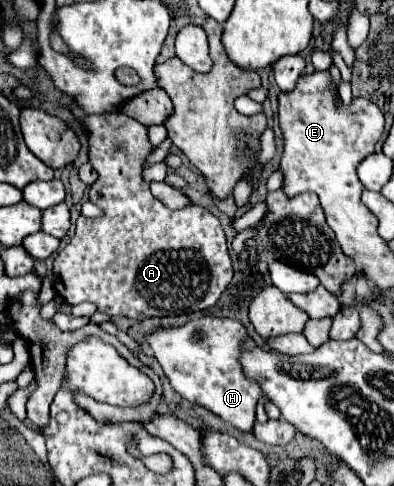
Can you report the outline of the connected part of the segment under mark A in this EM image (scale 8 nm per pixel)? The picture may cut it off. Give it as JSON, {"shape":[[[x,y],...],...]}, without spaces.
{"shape":[[[111,113],[111,115],[87,115],[81,119],[83,127],[85,127],[85,135],[87,135],[87,143],[89,143],[89,163],[93,165],[93,169],[99,173],[99,179],[91,185],[89,189],[89,199],[103,209],[103,217],[101,219],[85,219],[85,217],[79,217],[77,219],[77,229],[75,229],[75,235],[71,237],[71,241],[65,245],[63,251],[59,251],[59,255],[55,257],[55,293],[59,297],[63,297],[69,305],[75,305],[75,303],[81,303],[81,301],[89,301],[97,307],[97,311],[109,315],[109,317],[117,317],[117,315],[125,315],[129,319],[147,319],[147,317],[167,317],[167,315],[189,315],[189,313],[197,313],[197,311],[205,311],[209,307],[213,307],[219,299],[219,295],[225,291],[225,287],[231,283],[231,277],[233,277],[233,267],[231,267],[231,259],[229,259],[229,249],[227,249],[227,241],[225,241],[225,233],[219,225],[219,221],[203,207],[197,207],[197,205],[189,205],[181,211],[173,211],[173,209],[167,209],[159,199],[155,199],[149,191],[149,183],[145,183],[141,179],[141,169],[147,161],[147,157],[151,155],[153,151],[153,145],[147,137],[147,127],[137,123],[135,119],[123,115],[123,113]]]}

